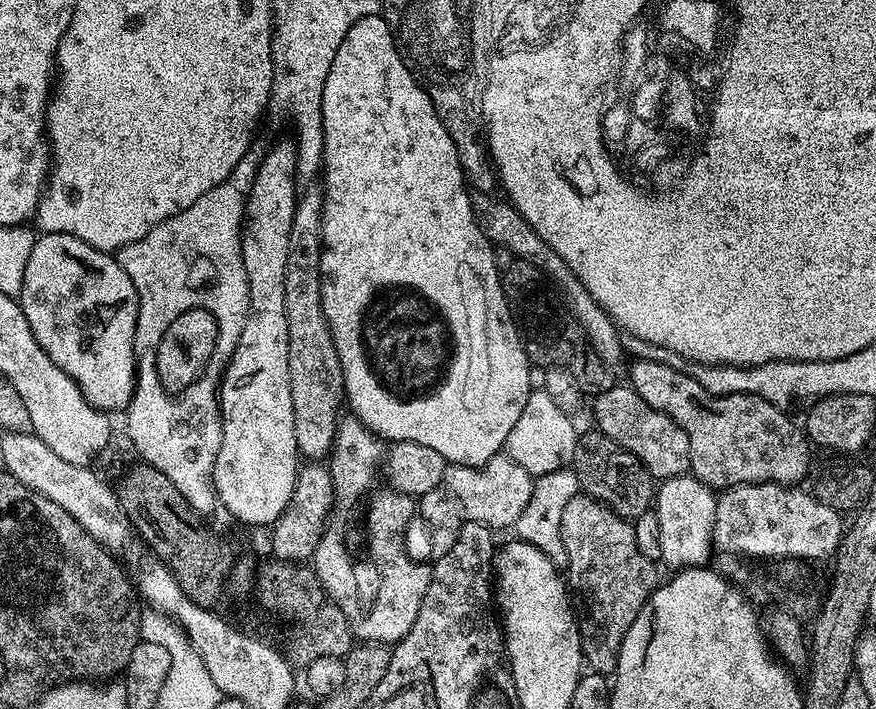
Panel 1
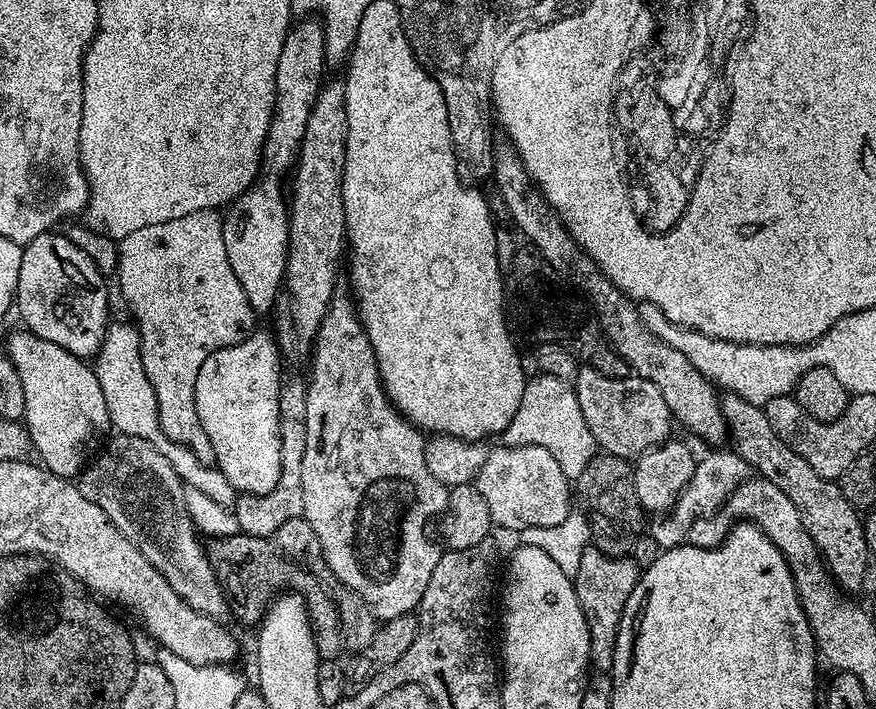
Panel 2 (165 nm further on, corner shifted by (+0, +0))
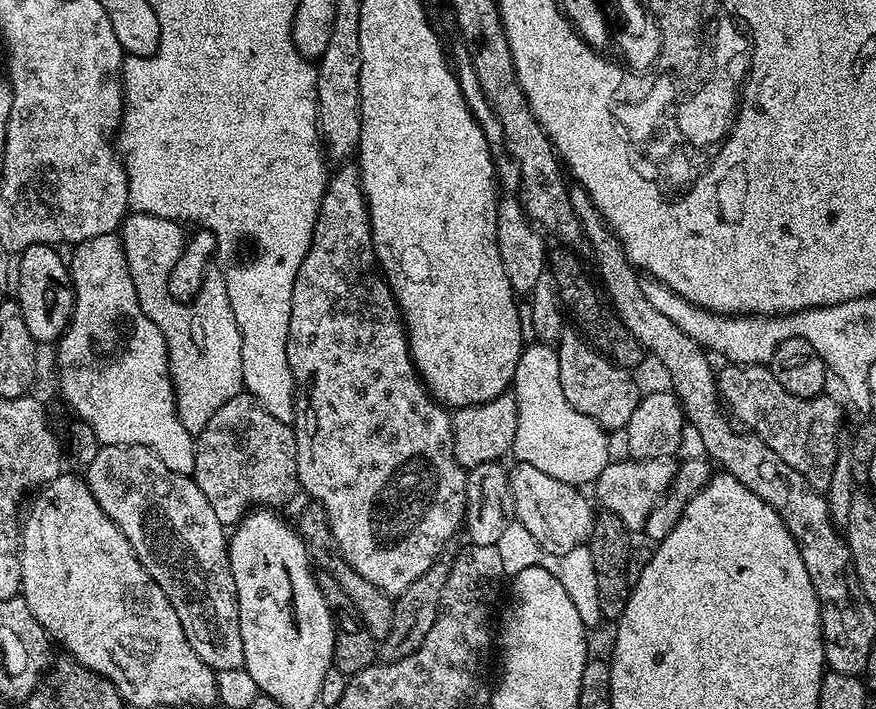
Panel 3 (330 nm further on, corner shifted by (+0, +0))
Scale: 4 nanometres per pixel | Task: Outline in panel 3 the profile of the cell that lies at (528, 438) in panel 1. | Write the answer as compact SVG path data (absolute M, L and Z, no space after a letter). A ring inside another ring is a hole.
M532 342L525 347L518 358L518 366L514 370L511 391L518 406L518 430L514 434L511 455L521 464L529 464L537 470L550 474L550 478L558 478L558 482L566 482L573 486L591 485L606 470L610 462L608 456L609 433L594 418L574 410L570 402L566 402L566 394L562 394L562 382L558 378L558 354L551 343Z

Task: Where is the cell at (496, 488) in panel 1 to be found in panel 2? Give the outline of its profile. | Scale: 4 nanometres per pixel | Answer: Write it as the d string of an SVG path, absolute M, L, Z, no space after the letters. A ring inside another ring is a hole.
M507 446L493 447L489 451L482 470L478 470L475 478L478 494L486 501L490 510L490 518L497 529L509 528L512 534L518 534L527 528L549 528L558 526L574 510L574 492L570 487L570 478L558 466L554 454L550 450L542 450L542 446Z

